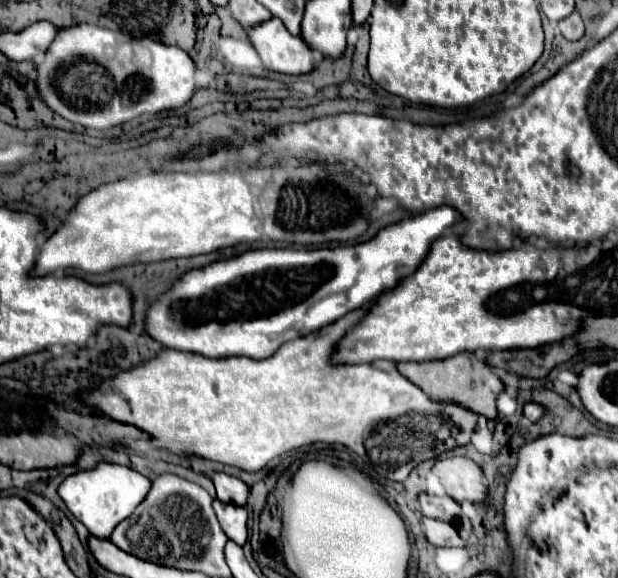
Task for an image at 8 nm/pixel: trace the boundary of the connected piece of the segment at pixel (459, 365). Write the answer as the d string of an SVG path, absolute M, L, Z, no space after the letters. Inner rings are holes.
M457 353L443 361L423 361L423 363L397 363L397 369L403 377L423 389L437 403L453 403L475 411L485 419L497 417L495 399L503 391L503 383L491 373L491 367L485 363L485 353Z

